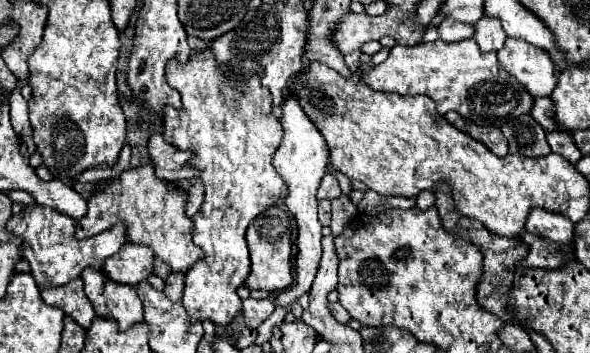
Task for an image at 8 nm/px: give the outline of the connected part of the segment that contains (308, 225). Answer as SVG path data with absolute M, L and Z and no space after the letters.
M287 97L283 103L283 141L273 157L275 171L283 177L283 181L289 187L289 193L285 197L287 211L297 221L297 257L295 257L295 275L297 283L285 291L281 291L275 299L277 307L291 307L303 293L311 289L311 283L317 273L319 257L321 257L321 223L317 219L317 199L315 193L319 189L321 177L327 173L329 165L329 151L325 149L325 139L317 133L317 127L305 117L303 109L299 107L295 97Z

